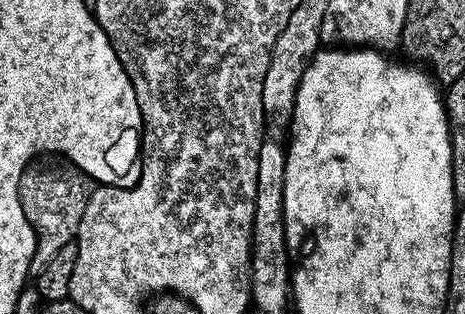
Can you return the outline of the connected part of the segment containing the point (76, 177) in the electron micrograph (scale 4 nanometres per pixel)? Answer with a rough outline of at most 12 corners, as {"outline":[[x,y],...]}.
{"outline":[[67,163],[21,180],[33,278],[74,240],[94,188]]}

